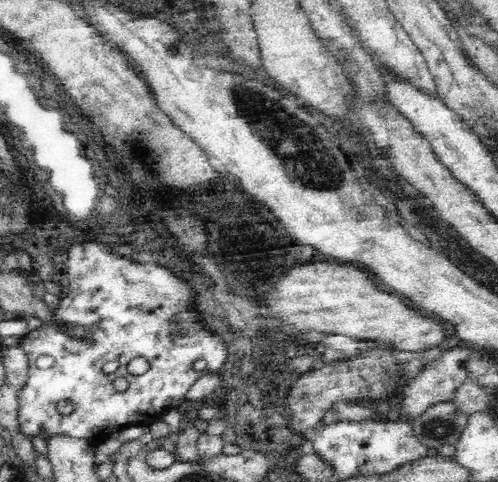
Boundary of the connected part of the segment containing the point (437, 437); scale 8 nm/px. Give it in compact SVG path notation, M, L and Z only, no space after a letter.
M447 401L427 408L422 416L410 424L418 443L427 448L437 448L442 444L454 444L458 441L466 422L466 417L454 415L454 405Z

